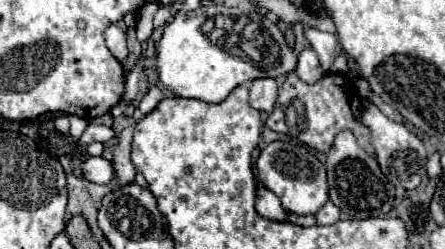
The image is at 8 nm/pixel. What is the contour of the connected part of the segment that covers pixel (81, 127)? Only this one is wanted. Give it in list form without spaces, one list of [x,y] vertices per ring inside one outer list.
[[[69,115],[69,121],[71,121],[71,137],[79,139],[87,127],[87,121],[83,117],[77,117],[77,115]]]

